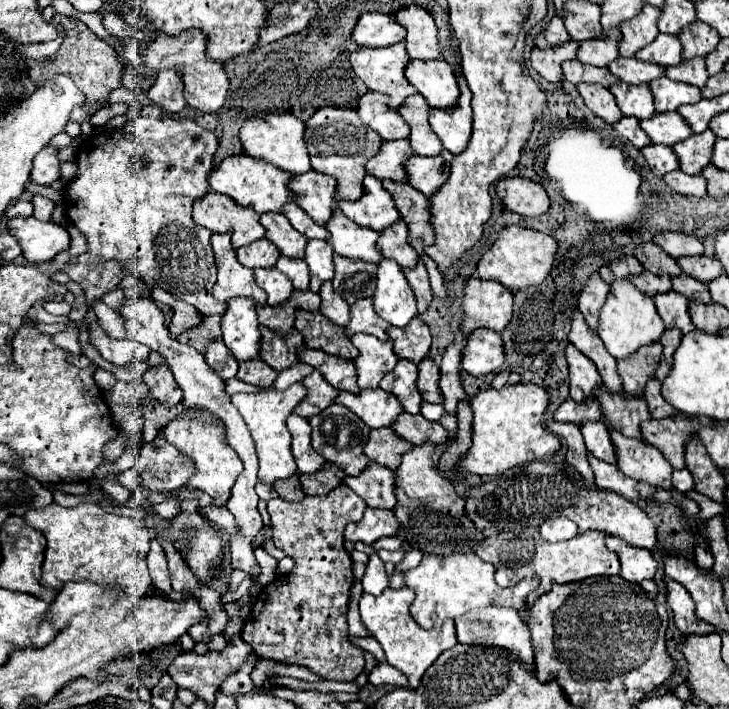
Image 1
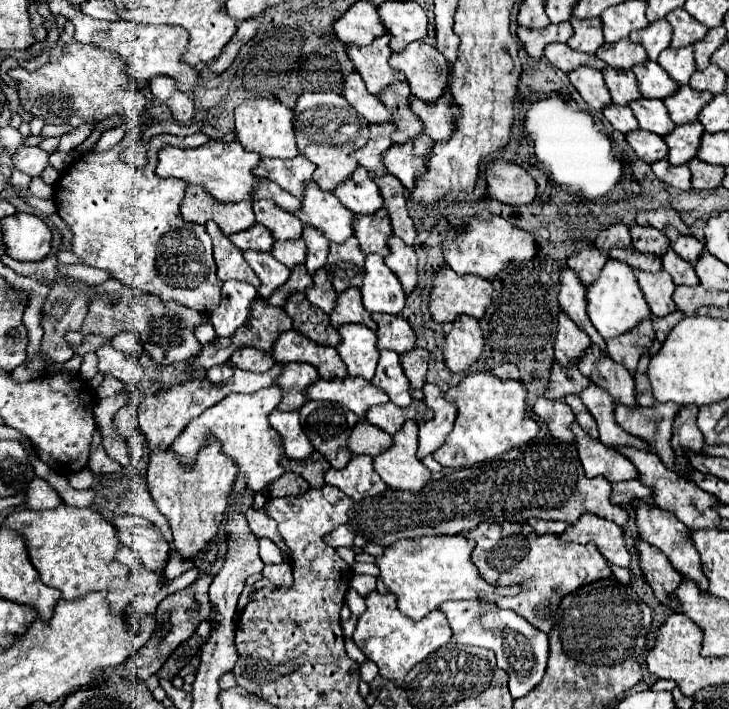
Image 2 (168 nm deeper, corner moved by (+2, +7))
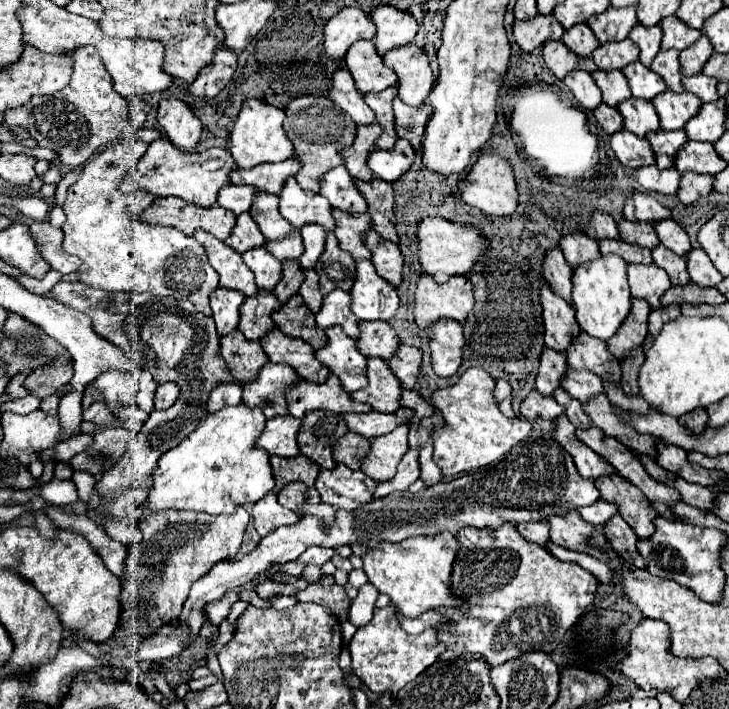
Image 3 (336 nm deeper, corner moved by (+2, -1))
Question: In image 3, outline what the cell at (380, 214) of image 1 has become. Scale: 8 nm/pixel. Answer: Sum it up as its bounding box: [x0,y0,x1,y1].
[321,167,367,215]

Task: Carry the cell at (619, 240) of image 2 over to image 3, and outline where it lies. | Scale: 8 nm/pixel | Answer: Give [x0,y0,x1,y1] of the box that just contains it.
[585,211,619,241]

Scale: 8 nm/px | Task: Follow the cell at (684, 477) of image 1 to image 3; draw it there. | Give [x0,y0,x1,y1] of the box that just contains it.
[579,499,617,525]

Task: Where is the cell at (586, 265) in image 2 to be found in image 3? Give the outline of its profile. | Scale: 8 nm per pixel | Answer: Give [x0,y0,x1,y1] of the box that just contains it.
[559,233,601,269]

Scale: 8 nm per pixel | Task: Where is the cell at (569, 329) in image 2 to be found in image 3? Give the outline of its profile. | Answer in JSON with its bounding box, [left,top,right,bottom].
[539,285,579,351]

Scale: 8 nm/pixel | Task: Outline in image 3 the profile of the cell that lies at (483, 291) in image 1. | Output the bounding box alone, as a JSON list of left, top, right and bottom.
[415,273,473,329]

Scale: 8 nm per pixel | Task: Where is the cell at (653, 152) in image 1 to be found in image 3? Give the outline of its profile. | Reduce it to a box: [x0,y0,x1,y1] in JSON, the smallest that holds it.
[611,131,655,169]

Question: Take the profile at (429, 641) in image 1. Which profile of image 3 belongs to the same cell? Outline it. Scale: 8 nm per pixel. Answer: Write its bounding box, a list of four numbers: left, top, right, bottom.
[349,605,445,693]

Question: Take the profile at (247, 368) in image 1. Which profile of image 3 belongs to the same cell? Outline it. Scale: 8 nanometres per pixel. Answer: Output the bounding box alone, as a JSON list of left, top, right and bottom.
[219,331,269,385]

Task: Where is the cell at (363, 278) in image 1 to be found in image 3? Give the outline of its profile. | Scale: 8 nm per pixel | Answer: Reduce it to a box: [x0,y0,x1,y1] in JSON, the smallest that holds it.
[315,233,357,295]

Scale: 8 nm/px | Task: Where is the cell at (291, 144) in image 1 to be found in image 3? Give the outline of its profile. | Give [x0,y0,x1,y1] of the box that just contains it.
[229,99,293,169]

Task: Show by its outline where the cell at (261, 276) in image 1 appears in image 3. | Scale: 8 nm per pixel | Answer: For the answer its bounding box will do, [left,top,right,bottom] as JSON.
[241,249,283,291]

